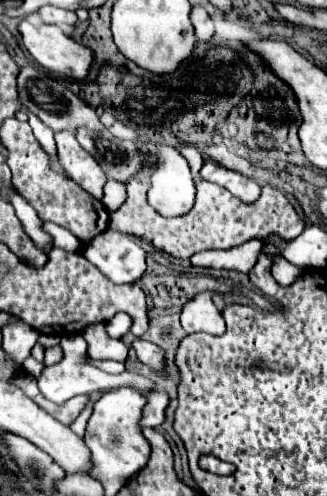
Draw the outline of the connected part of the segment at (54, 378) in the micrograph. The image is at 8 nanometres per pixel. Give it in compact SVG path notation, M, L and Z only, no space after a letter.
M64 335L60 341L62 349L64 349L64 359L52 367L44 367L42 375L38 377L38 389L40 393L54 403L64 403L68 399L72 399L74 395L82 395L82 393L94 393L100 389L108 389L108 387L120 387L120 375L108 375L100 369L94 369L92 365L88 365L84 361L86 355L86 341L82 335Z

